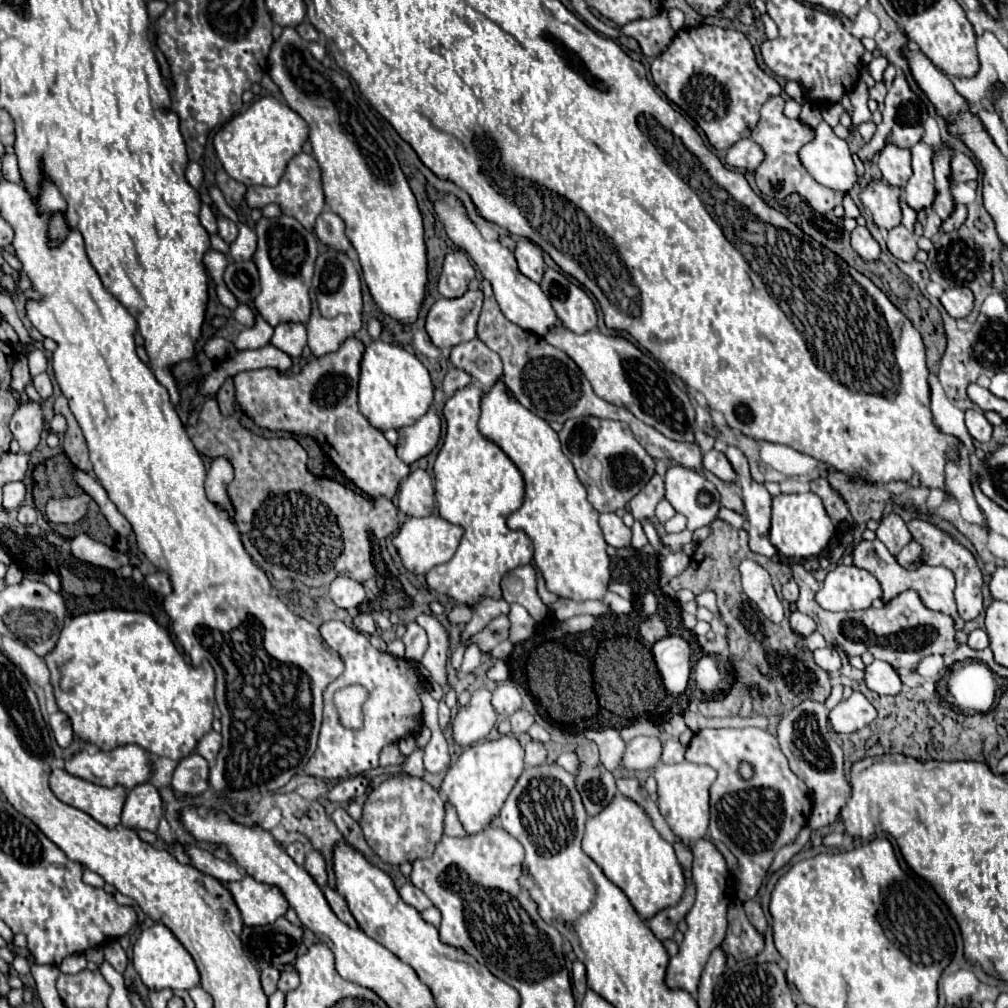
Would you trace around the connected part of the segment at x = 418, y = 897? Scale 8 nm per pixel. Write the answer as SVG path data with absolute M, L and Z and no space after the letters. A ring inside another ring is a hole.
M406 882L398 892L400 892L400 898L402 898L406 904L414 906L418 912L422 912L422 910L426 910L426 908L432 906L430 898L428 898L422 890L418 890L416 886L412 886L410 882Z

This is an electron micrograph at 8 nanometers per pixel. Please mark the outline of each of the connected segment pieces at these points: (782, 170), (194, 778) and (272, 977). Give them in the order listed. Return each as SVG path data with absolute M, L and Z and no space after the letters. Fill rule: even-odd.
M772 96L764 106L762 106L762 116L760 116L760 122L758 126L752 130L752 140L756 144L762 146L766 158L764 162L756 168L756 184L760 188L762 194L774 198L774 200L784 200L786 196L790 196L792 192L798 192L802 198L808 200L808 204L824 214L824 212L830 212L834 206L842 204L842 194L828 188L828 186L822 186L820 182L816 182L812 178L812 174L808 174L808 170L804 170L804 164L800 162L800 146L812 142L812 138L816 136L814 130L804 124L802 120L798 118L784 118L784 100L780 96Z
M198 754L182 758L172 774L172 792L178 798L182 796L196 798L206 788L208 788L208 762Z
M268 966L262 970L262 988L264 992L270 996L276 990L276 982L280 978L280 970L276 970L274 966Z

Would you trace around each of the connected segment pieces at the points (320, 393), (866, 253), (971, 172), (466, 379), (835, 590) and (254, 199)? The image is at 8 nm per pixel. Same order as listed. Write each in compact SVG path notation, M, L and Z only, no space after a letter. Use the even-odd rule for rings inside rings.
M348 338L336 352L308 362L300 374L282 374L274 368L248 370L234 376L236 404L258 426L312 436L342 474L370 498L394 498L410 466L396 456L394 446L358 410L358 372L364 344Z
M856 226L850 234L852 248L864 258L864 260L878 260L880 258L880 246L878 242L870 236L870 232L864 226Z
M960 152L950 158L950 172L952 172L952 178L958 182L968 182L968 180L978 178L978 168L976 168L974 160Z
M448 368L448 374L444 378L444 392L446 396L452 396L456 390L468 386L472 382L472 378L464 372L464 370L458 370L458 368Z
M838 564L832 568L816 594L816 602L830 612L864 610L882 598L880 582L866 570Z
M304 152L296 154L288 162L284 176L280 178L280 182L276 186L272 186L272 188L250 186L248 192L246 192L246 204L248 204L248 208L264 208L268 204L278 204L282 208L284 216L296 218L308 232L312 232L316 218L322 214L322 210L326 206L324 192L320 188L320 166L318 166L318 162L310 154L304 154Z

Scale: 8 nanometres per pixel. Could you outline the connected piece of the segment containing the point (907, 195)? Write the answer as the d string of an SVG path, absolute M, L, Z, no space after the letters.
M922 140L910 148L912 152L912 178L904 190L904 200L914 210L926 208L934 198L934 150Z

